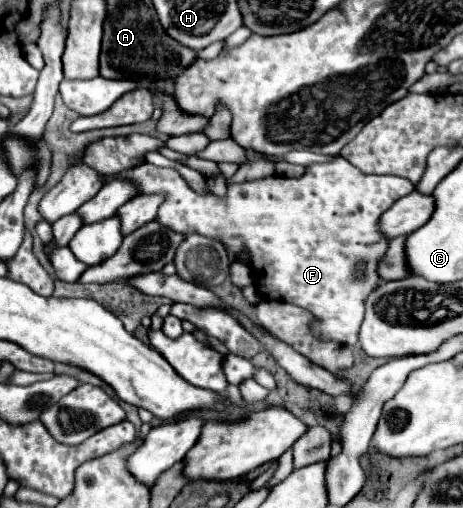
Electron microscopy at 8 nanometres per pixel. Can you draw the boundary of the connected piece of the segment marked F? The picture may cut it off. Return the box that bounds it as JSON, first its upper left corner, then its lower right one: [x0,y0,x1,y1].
[102,156,414,344]

